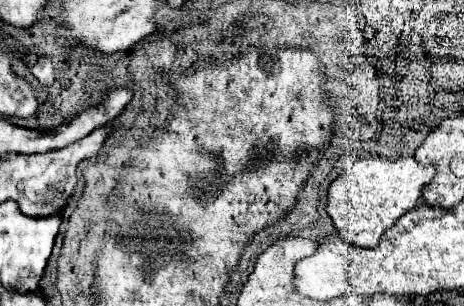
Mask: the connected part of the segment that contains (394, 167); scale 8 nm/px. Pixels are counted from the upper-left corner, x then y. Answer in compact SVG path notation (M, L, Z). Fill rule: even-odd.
M401 157L397 161L385 161L385 159L357 159L353 165L347 165L339 177L329 185L327 191L327 213L333 219L337 233L347 239L349 243L357 247L373 247L373 243L379 243L379 237L395 225L399 213L411 211L419 199L423 187L433 179L435 165L421 165L415 157Z

